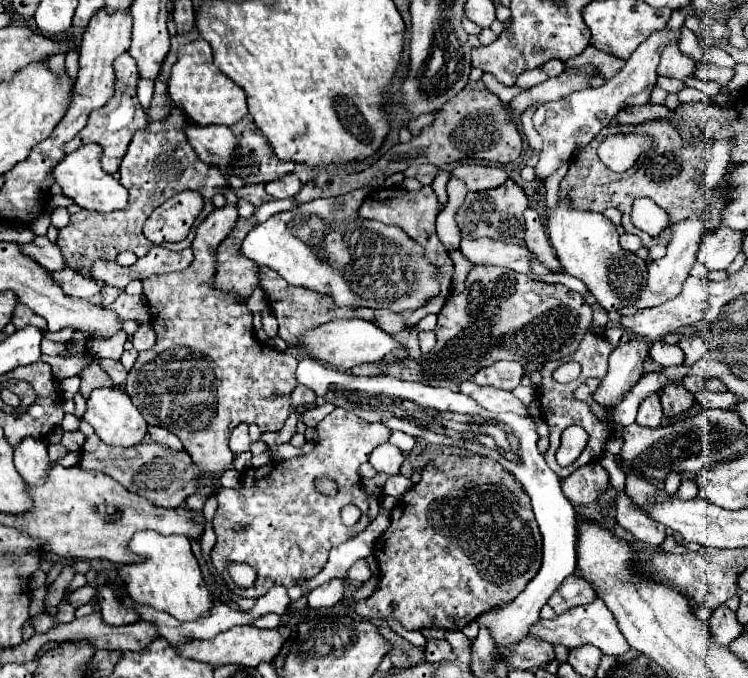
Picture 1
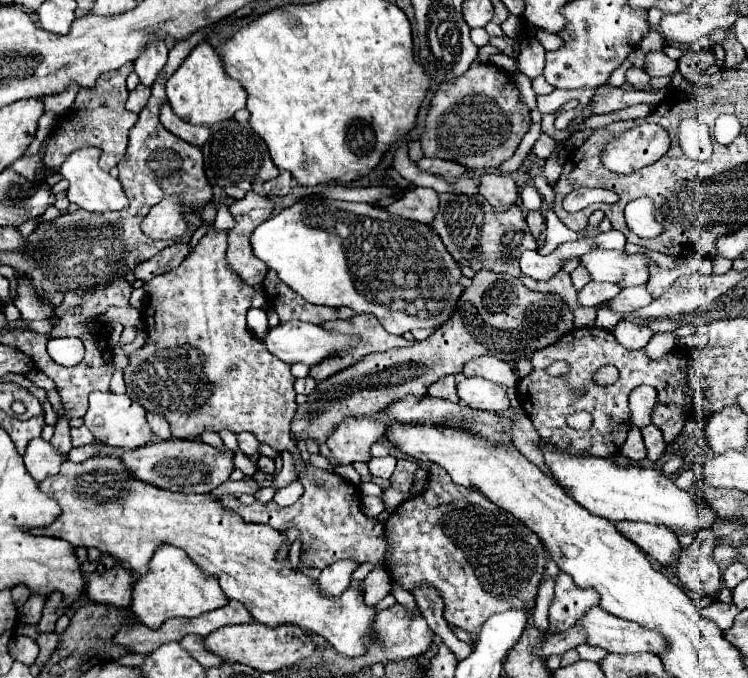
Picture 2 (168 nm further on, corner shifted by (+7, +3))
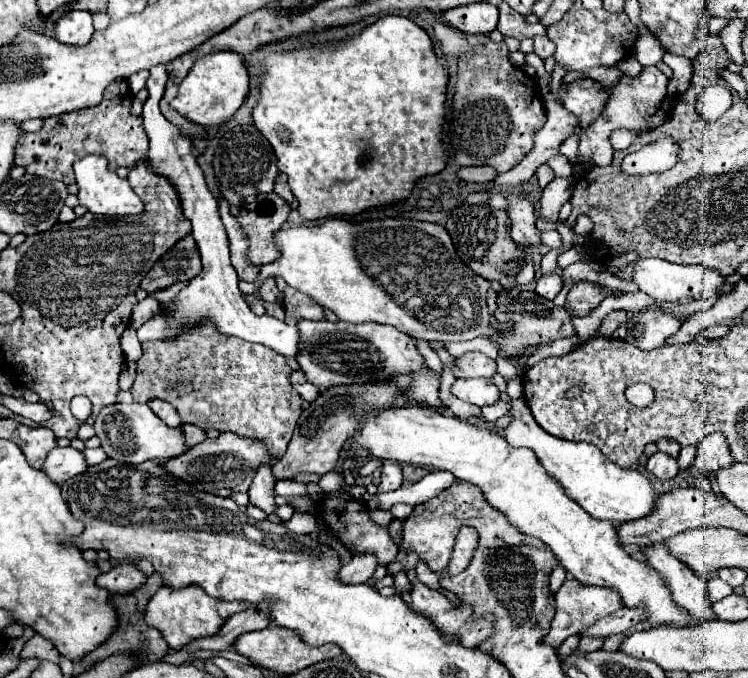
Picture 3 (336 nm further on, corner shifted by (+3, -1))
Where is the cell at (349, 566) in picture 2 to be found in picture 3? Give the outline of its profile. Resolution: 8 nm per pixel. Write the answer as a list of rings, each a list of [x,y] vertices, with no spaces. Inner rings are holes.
[[[370,553],[356,555],[348,565],[344,565],[338,573],[340,583],[344,585],[358,585],[358,583],[368,583],[374,575],[376,569],[376,557]]]

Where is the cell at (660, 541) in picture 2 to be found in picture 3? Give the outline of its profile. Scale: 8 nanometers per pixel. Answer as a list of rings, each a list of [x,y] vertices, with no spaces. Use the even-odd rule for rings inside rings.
[[[664,543],[642,547],[642,553],[646,555],[648,563],[664,577],[672,599],[682,609],[700,619],[700,623],[716,619],[708,601],[706,583],[688,565],[684,565],[680,559],[674,559]]]

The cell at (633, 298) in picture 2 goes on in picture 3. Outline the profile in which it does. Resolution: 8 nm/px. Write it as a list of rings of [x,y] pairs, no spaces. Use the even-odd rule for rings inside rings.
[[[612,311],[612,313],[602,321],[598,335],[602,335],[602,337],[610,337],[610,335],[612,335],[620,325],[624,325],[626,321],[628,321],[626,311]]]

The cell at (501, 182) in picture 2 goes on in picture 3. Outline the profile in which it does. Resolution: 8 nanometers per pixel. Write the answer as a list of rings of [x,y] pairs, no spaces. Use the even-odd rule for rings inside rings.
[[[508,195],[508,217],[510,217],[510,235],[512,239],[516,239],[516,243],[520,245],[538,245],[538,231],[536,231],[536,215],[534,215],[534,207],[528,199],[524,199],[522,195]]]

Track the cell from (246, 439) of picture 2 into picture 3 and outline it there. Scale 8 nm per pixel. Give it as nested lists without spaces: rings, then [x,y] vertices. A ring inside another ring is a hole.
[[[260,465],[256,477],[248,489],[250,503],[260,507],[264,513],[274,513],[274,479],[272,479],[272,465]]]

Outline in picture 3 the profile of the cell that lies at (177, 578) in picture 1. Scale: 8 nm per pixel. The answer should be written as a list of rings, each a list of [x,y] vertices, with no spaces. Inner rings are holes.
[[[164,585],[148,601],[144,617],[146,617],[148,625],[156,627],[162,633],[162,637],[168,641],[170,649],[180,649],[182,645],[186,645],[188,641],[192,641],[196,637],[214,635],[232,613],[244,611],[246,607],[248,607],[248,603],[212,599],[200,585],[188,585],[182,589],[172,589],[172,587]]]

